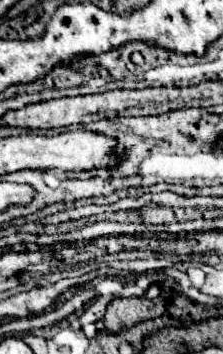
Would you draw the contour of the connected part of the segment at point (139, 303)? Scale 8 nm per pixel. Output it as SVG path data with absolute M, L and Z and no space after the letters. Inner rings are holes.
M145 295L143 297L119 297L107 305L103 323L107 331L117 333L145 319L155 319L163 315L163 311L165 311L163 297L155 297L155 299L147 299Z

